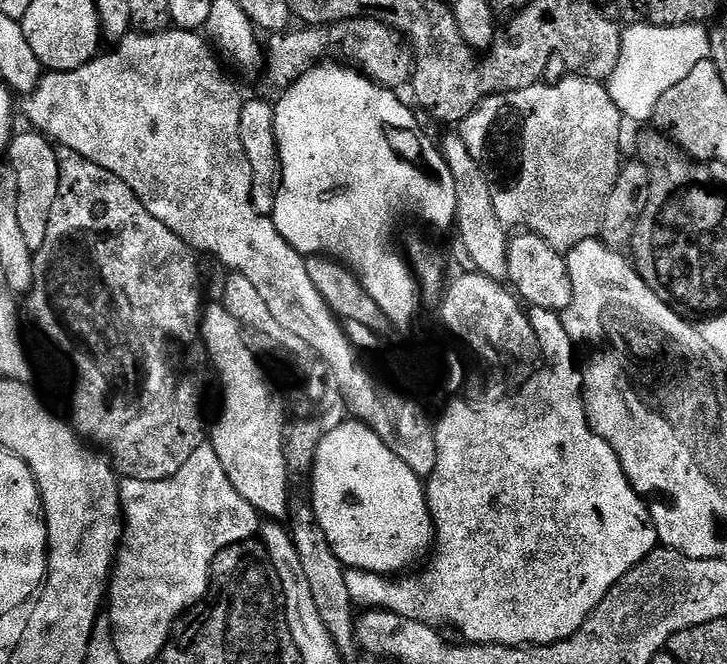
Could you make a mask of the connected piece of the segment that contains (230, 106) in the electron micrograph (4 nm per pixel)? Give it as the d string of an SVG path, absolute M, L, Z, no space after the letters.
M173 27L167 32L155 34L145 34L133 30L113 48L116 48L113 52L106 53L107 51L105 51L103 54L97 55L96 59L86 66L78 66L78 70L48 72L41 75L38 86L34 91L27 93L25 99L28 101L24 104L24 116L32 123L29 125L35 131L47 136L59 147L74 150L78 154L82 154L82 158L90 158L90 162L102 166L102 170L110 170L110 174L122 178L122 182L126 182L126 186L130 186L130 190L134 190L134 194L140 199L142 206L146 206L146 210L150 210L150 214L154 214L154 218L158 218L158 222L170 226L170 230L174 230L174 234L178 234L178 238L185 240L189 248L200 254L209 252L214 259L221 260L228 267L229 273L237 272L250 278L250 282L254 282L258 294L262 294L266 306L270 306L270 314L274 314L274 318L278 318L278 322L282 322L282 326L286 326L286 330L296 328L296 332L300 332L300 328L304 328L304 336L312 336L312 328L316 328L316 320L320 320L320 324L324 324L324 320L335 320L337 317L328 309L328 303L322 298L322 294L318 294L314 282L310 282L307 259L301 256L298 250L294 250L290 246L290 242L286 242L286 238L282 238L282 234L278 234L271 218L254 210L252 205L252 167L246 158L246 150L242 146L242 134L240 133L244 100L242 95L240 96L239 90L220 73L221 61L211 43L199 31Z

